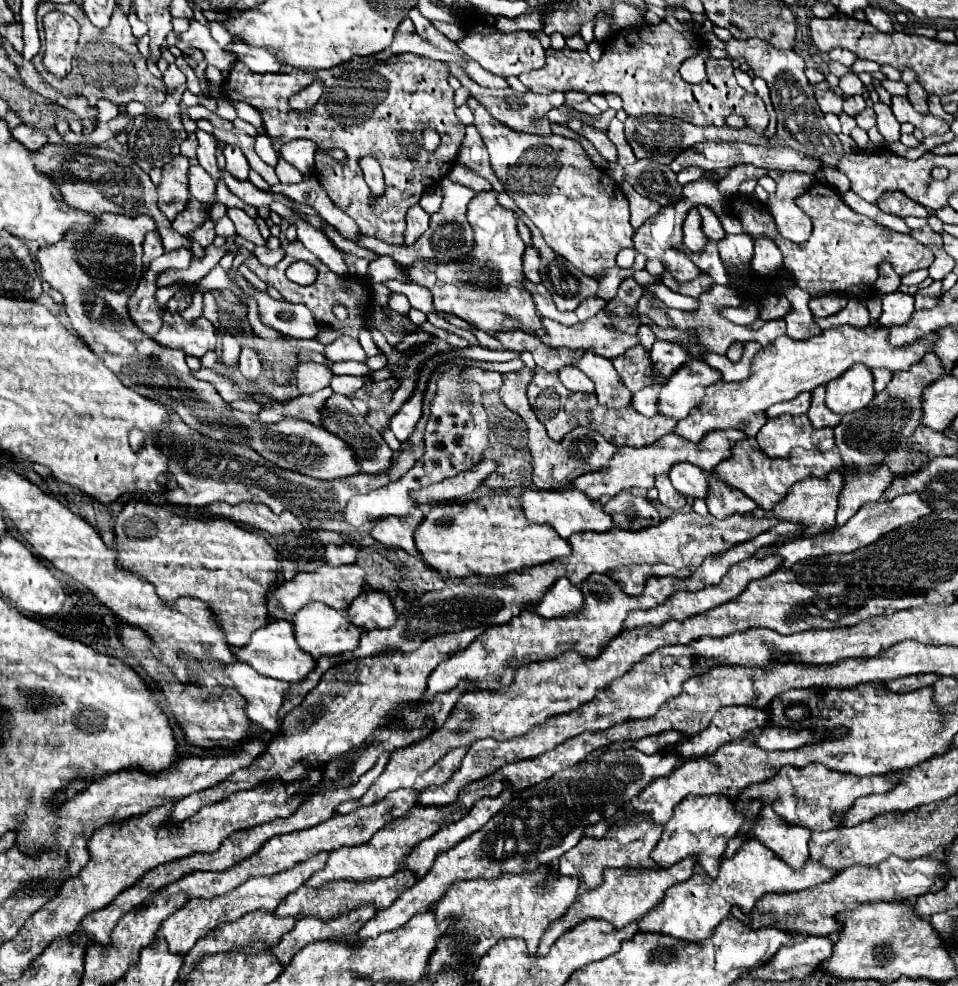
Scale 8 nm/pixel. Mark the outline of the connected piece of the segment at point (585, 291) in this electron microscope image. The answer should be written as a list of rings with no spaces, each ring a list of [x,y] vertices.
[[[514,206],[513,211],[532,232],[532,246],[540,252],[540,274],[542,274],[542,284],[548,288],[552,294],[552,300],[560,312],[566,310],[576,310],[576,306],[590,296],[590,276],[584,276],[580,270],[576,270],[568,260],[560,258],[554,254],[548,244],[544,242],[542,234],[538,228],[534,228],[534,223],[520,210]]]

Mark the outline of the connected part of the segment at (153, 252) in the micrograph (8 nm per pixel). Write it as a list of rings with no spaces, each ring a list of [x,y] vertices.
[[[148,232],[144,242],[142,242],[142,248],[144,248],[144,268],[148,268],[148,264],[158,258],[160,254],[164,254],[164,246],[162,246],[162,238],[158,232]]]

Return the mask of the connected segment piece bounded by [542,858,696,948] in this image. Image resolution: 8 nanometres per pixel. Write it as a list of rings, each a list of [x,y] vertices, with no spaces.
[[[688,858],[680,860],[678,864],[674,864],[670,868],[662,868],[658,872],[654,872],[650,868],[648,868],[648,872],[632,872],[632,868],[610,868],[604,874],[604,884],[600,884],[600,888],[594,888],[592,892],[582,892],[576,898],[576,902],[570,906],[568,914],[562,918],[562,920],[568,920],[568,926],[558,926],[558,920],[556,920],[556,924],[548,926],[548,932],[544,934],[546,938],[542,938],[542,944],[550,948],[552,942],[560,934],[564,934],[566,930],[570,930],[572,926],[576,926],[580,920],[586,920],[586,918],[602,918],[602,920],[612,922],[614,928],[624,928],[624,924],[640,920],[650,908],[654,908],[664,898],[664,892],[670,886],[688,880],[694,872],[696,872],[696,860],[688,860]]]

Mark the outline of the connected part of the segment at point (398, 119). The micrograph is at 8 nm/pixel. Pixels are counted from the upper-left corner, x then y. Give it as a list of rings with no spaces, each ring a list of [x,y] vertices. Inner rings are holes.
[[[400,54],[384,64],[380,62],[380,74],[368,74],[370,78],[348,78],[344,68],[344,86],[338,86],[336,78],[334,86],[330,86],[332,80],[326,80],[326,96],[322,96],[316,106],[298,112],[288,100],[308,86],[308,74],[298,70],[290,74],[256,74],[248,72],[248,68],[238,62],[222,84],[222,94],[232,102],[246,102],[256,108],[262,114],[266,136],[272,142],[278,140],[284,144],[292,138],[308,138],[316,142],[320,150],[342,148],[348,154],[346,164],[338,164],[328,154],[316,156],[314,174],[318,182],[328,192],[330,200],[360,224],[366,236],[402,246],[408,208],[418,204],[426,188],[438,186],[448,174],[456,162],[466,126],[454,114],[454,90],[448,86],[446,64],[414,54]],[[418,128],[434,128],[440,134],[442,144],[436,152],[426,152],[420,146],[422,132]],[[408,148],[412,148],[412,152]],[[404,150],[408,152],[404,154]],[[364,156],[374,156],[380,162],[386,180],[386,194],[378,198],[374,206],[368,204],[370,190],[358,164]]]

